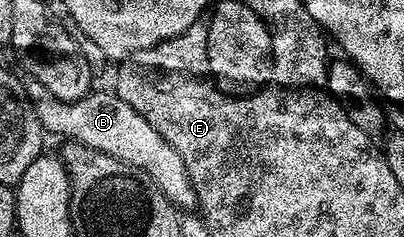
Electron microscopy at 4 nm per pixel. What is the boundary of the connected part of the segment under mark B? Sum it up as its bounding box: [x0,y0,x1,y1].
[25,80,197,211]

